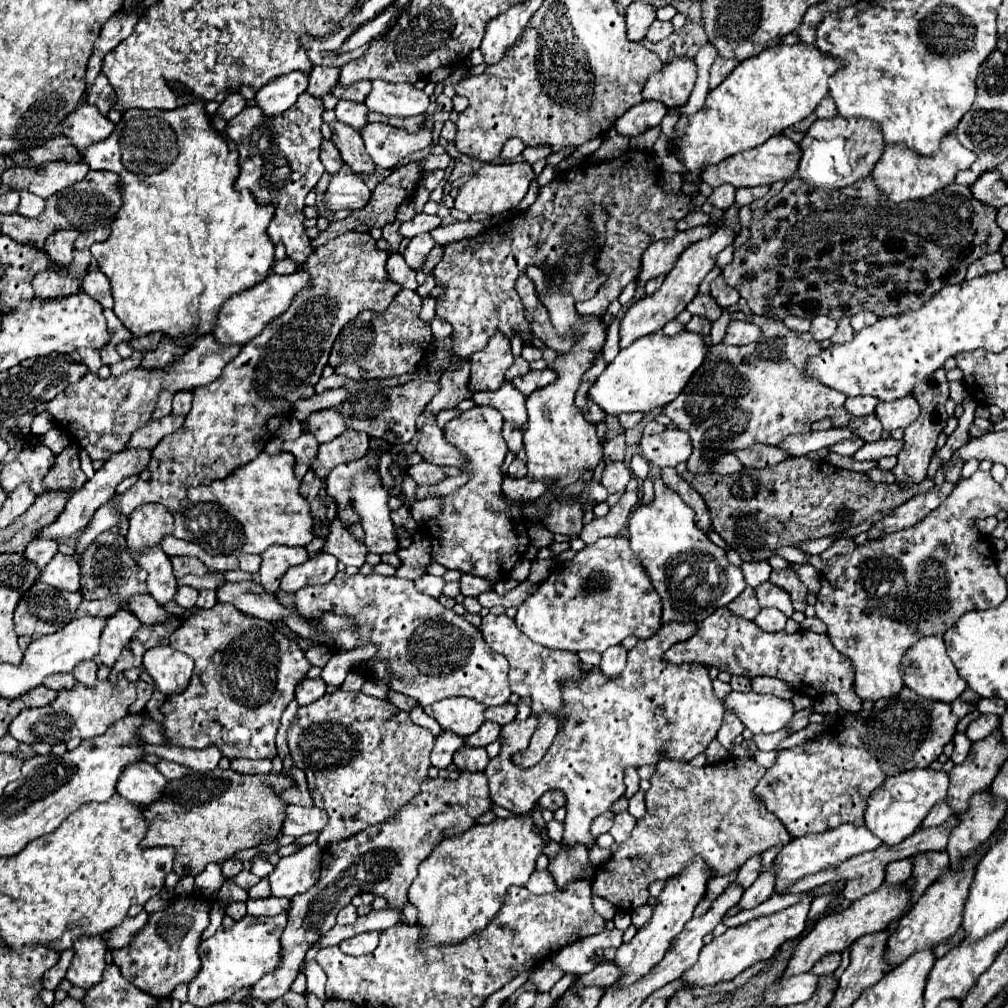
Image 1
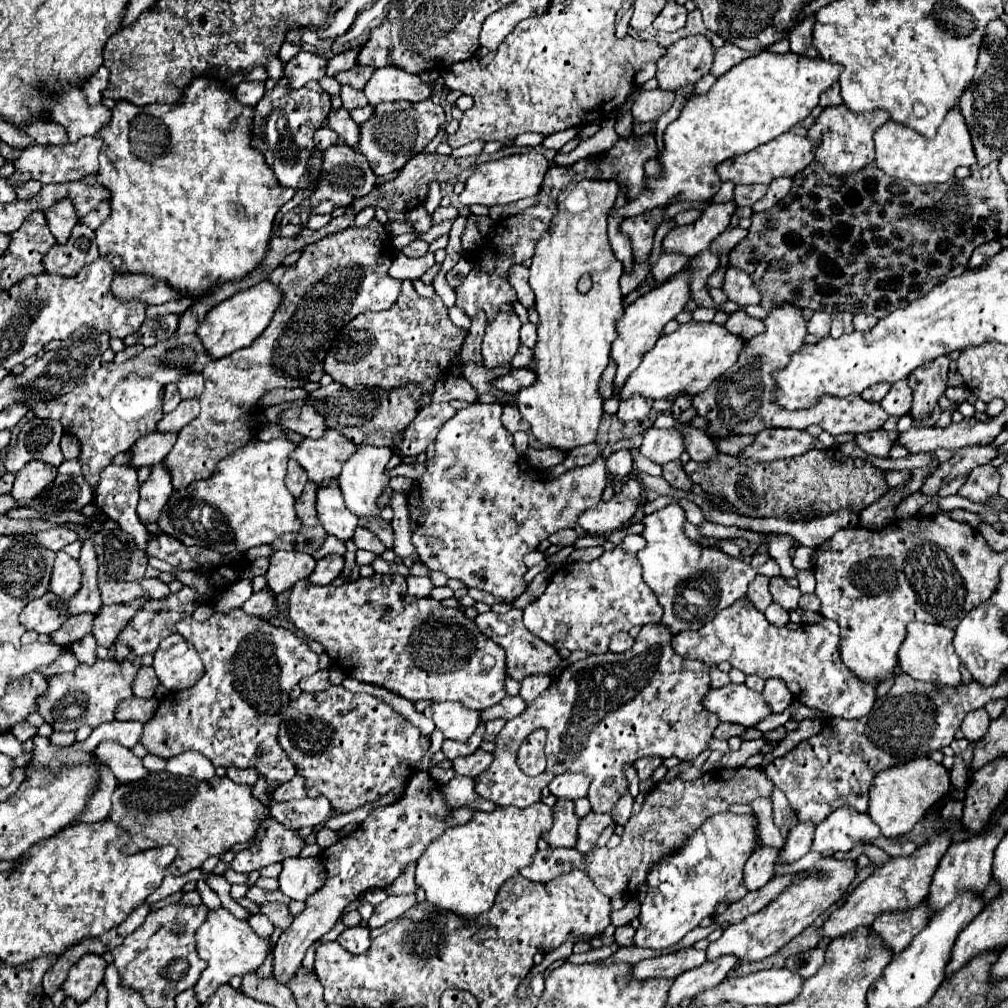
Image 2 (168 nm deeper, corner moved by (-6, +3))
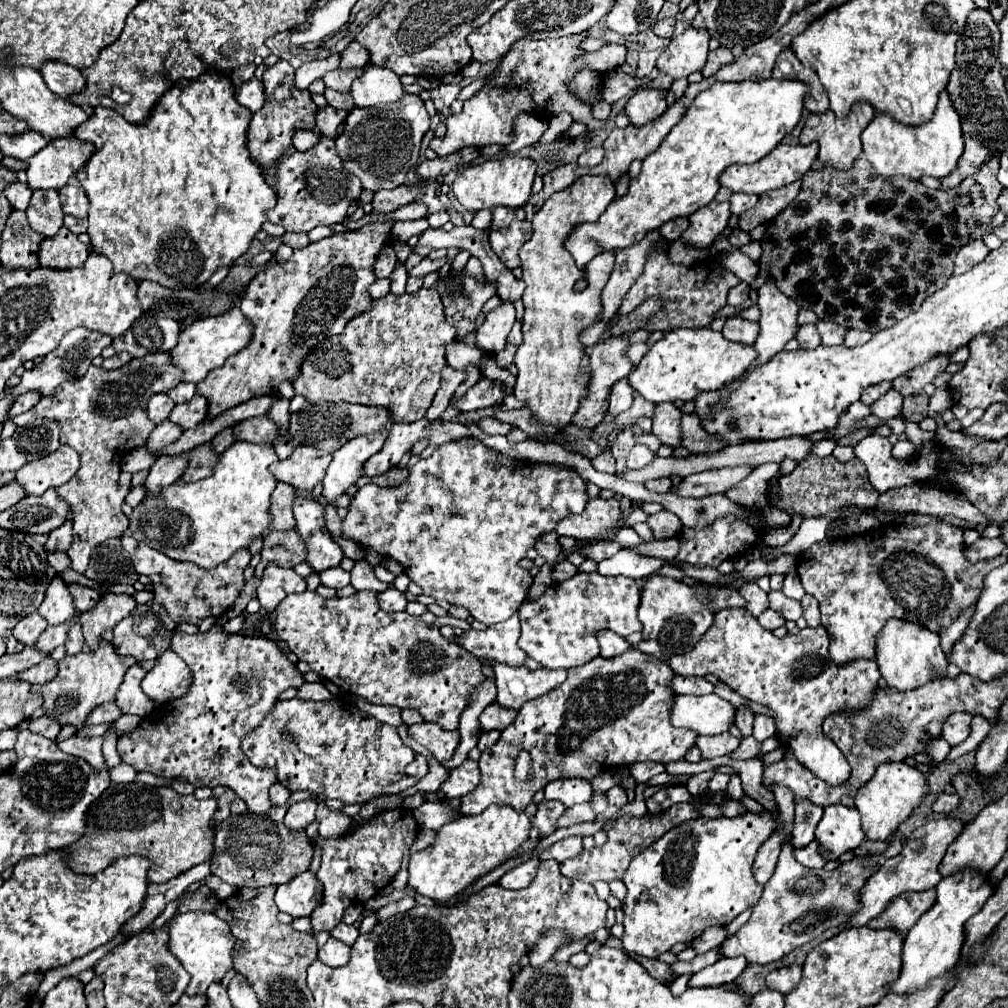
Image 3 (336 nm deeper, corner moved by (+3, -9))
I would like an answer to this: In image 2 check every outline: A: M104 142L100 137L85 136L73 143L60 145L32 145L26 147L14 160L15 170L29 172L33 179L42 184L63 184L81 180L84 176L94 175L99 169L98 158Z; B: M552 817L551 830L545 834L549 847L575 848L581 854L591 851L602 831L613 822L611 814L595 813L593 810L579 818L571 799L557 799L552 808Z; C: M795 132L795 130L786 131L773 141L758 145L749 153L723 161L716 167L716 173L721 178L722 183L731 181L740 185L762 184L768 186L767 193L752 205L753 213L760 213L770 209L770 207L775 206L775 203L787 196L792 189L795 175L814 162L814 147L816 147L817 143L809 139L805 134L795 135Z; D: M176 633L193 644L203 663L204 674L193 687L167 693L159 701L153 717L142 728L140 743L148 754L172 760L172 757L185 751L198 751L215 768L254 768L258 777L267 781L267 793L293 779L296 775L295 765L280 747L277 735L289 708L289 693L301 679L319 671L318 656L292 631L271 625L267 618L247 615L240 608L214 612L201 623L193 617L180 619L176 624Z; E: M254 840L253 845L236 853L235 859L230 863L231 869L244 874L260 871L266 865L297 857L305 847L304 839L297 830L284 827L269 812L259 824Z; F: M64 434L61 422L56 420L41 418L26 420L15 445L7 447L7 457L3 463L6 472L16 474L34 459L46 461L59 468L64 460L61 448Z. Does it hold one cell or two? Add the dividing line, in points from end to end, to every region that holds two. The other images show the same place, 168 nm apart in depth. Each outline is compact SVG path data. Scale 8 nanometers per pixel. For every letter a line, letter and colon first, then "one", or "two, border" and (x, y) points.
A: one
B: two, border (580, 818), (577, 827), (577, 838), (573, 844), (574, 847)
C: two, border (792, 178), (786, 176), (776, 178), (768, 186)
D: one
E: one
F: one

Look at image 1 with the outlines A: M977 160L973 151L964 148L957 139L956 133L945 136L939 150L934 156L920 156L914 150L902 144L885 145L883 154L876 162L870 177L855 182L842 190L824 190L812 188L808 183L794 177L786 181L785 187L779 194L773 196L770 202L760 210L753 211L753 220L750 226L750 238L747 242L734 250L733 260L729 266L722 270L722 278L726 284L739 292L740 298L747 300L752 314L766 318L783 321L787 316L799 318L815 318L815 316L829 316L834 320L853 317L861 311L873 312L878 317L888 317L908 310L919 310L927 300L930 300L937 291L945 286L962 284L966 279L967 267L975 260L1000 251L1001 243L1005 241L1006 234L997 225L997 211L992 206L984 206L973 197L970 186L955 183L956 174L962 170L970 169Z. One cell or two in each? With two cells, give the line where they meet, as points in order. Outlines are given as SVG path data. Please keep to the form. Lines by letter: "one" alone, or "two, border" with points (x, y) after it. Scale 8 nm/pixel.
A: two, border (870, 176), (874, 185), (893, 202), (920, 199), (942, 189), (949, 183), (954, 183)

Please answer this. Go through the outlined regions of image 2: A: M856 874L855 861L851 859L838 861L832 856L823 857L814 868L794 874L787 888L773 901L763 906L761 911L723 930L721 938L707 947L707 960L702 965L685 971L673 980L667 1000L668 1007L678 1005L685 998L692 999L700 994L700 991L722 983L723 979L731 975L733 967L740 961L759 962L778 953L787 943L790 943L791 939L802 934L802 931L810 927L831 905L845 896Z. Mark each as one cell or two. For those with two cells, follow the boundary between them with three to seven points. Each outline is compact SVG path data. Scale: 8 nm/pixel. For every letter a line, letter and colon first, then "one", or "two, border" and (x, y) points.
A: two, border (707, 960), (714, 960), (723, 954), (735, 955), (740, 960)

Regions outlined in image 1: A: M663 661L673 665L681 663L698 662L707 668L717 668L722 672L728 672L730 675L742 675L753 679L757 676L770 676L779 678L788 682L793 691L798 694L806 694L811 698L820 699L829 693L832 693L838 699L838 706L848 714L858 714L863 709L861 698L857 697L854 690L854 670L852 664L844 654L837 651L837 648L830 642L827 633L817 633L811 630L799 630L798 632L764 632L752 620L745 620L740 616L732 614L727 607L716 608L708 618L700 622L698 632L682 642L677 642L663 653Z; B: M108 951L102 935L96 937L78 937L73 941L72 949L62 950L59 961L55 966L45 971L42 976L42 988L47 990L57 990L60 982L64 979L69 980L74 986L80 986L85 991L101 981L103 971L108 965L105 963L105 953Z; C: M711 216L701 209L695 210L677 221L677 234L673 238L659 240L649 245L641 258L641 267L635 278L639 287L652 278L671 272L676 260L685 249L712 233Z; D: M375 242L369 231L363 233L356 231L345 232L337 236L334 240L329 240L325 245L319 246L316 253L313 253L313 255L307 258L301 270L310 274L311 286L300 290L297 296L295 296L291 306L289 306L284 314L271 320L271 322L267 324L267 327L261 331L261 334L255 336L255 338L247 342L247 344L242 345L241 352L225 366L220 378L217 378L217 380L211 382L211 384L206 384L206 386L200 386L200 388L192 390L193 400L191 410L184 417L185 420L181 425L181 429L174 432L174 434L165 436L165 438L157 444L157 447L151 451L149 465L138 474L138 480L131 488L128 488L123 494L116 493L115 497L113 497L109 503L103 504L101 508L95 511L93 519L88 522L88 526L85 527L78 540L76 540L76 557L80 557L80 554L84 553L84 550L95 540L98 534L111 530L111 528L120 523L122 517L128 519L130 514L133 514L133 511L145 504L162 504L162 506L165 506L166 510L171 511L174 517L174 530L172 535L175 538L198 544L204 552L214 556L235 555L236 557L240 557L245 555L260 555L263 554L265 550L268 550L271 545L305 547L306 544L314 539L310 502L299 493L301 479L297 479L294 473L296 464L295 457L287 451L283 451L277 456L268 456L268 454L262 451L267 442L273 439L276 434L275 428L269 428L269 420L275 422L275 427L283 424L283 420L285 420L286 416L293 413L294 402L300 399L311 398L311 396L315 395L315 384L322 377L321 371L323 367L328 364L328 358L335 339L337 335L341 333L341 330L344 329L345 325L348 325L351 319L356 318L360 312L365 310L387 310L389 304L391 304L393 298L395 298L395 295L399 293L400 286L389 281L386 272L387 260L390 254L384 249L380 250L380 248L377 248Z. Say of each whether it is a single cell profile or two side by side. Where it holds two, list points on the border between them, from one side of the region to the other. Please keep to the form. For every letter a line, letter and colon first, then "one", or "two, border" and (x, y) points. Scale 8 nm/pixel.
A: one
B: two, border (72, 949), (73, 954), (65, 973), (66, 978)
C: two, border (709, 225), (701, 224), (678, 231)
D: two, border (261, 453), (224, 478), (193, 486), (173, 513)

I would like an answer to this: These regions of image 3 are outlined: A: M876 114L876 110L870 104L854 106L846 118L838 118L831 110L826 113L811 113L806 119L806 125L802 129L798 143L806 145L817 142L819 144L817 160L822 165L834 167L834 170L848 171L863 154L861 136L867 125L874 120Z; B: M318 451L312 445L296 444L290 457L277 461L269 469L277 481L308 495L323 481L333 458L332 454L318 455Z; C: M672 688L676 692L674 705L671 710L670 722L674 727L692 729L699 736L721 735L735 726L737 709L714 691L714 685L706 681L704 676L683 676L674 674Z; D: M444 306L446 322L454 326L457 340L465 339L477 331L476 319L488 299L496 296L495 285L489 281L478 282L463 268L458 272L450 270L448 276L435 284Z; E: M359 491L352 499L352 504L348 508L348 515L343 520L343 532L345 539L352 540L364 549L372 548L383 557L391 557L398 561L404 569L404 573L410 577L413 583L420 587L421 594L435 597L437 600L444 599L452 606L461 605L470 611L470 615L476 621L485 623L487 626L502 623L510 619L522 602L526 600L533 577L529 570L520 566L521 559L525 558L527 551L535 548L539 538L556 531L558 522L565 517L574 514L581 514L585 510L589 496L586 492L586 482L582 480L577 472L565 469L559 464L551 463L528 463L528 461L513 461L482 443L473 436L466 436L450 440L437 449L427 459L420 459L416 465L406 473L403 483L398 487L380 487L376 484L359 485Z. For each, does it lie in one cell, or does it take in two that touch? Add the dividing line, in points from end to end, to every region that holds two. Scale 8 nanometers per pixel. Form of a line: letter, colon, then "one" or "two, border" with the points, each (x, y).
A: one
B: one
C: two, border (712, 692), (700, 695), (677, 694)
D: one
E: one

